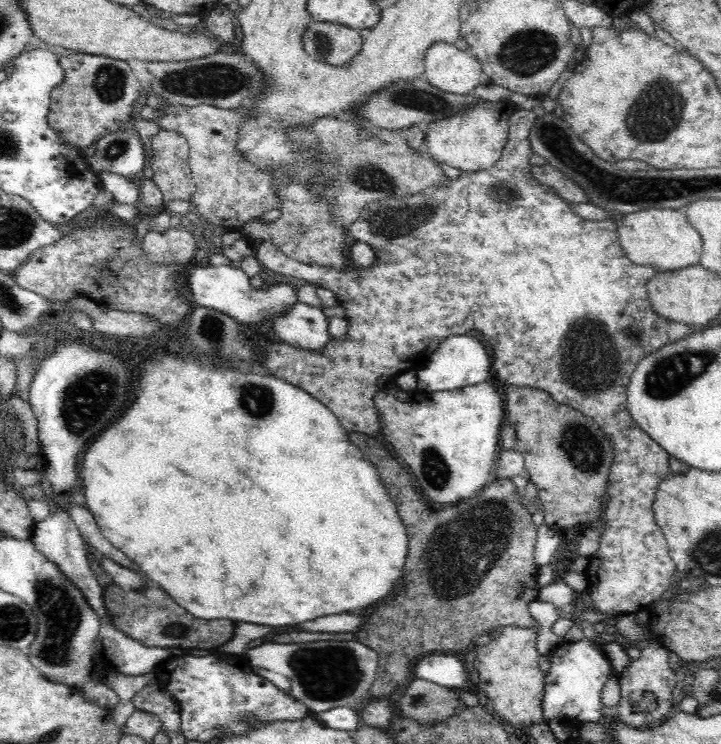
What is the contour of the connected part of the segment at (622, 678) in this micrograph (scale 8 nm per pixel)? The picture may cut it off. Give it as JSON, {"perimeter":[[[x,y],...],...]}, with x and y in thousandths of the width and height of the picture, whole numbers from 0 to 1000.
{"perimeter":[[[908,862],[889,868],[888,883],[875,891],[857,907],[861,925],[861,941],[853,956],[859,965],[877,978],[893,978],[906,968],[915,968],[929,957],[932,930],[938,919],[938,907],[926,894],[925,872]]]}

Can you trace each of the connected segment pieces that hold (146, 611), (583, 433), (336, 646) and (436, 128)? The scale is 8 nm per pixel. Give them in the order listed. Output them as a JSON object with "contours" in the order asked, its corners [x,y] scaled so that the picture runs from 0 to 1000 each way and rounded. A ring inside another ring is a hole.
{"contours":[[[[160,784],[144,788],[144,804],[148,821],[160,843],[180,858],[198,863],[207,870],[254,871],[258,874],[283,872],[298,876],[297,868],[305,868],[322,858],[325,836],[294,833],[283,836],[252,820],[227,793],[202,790],[202,793],[172,793]]],[[[698,513],[695,526],[699,528],[702,570],[716,578],[714,602],[728,616],[728,637],[732,637],[734,648],[741,649],[746,657],[745,669],[755,683],[755,702],[778,722],[792,710],[807,712],[814,708],[816,703],[835,691],[842,669],[843,632],[847,630],[853,612],[845,589],[817,559],[810,559],[786,543],[771,542],[755,524]]],[[[463,862],[427,863],[427,866],[363,866],[341,874],[341,887],[347,890],[348,901],[373,914],[388,927],[404,933],[411,941],[423,946],[433,960],[460,954],[470,949],[494,949],[491,944],[502,935],[509,935],[521,911],[526,897],[523,876],[501,863]]],[[[706,133],[671,136],[621,159],[599,163],[589,177],[591,203],[607,222],[620,220],[642,231],[677,228],[696,207],[705,185],[705,163],[716,147],[718,144]]]]}

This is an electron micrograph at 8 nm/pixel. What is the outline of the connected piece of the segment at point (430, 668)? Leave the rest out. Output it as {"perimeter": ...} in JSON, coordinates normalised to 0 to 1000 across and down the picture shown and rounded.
{"perimeter":[[[616,876],[584,883],[574,892],[574,903],[580,911],[623,926],[638,929],[650,923],[650,909],[644,891],[632,882],[619,882]]]}

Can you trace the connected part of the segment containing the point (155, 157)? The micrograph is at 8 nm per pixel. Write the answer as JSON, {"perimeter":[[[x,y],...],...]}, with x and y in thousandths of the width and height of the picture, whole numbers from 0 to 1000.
{"perimeter":[[[223,172],[209,185],[207,212],[211,241],[226,261],[226,272],[264,272],[272,258],[272,249],[265,238],[262,194],[255,181]]]}

